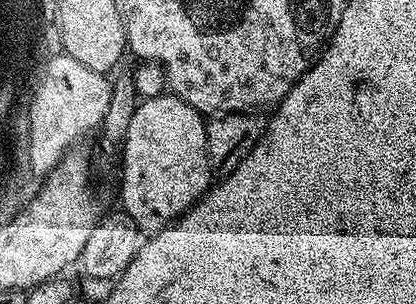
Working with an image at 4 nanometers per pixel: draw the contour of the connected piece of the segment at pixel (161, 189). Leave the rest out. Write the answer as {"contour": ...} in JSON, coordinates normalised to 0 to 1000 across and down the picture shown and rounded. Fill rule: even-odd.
{"contour":[[[397,306],[329,336],[293,474],[298,539],[288,549],[286,678],[332,740],[339,766],[373,766],[406,747],[488,648],[505,612],[495,503],[495,391],[425,313]]]}

